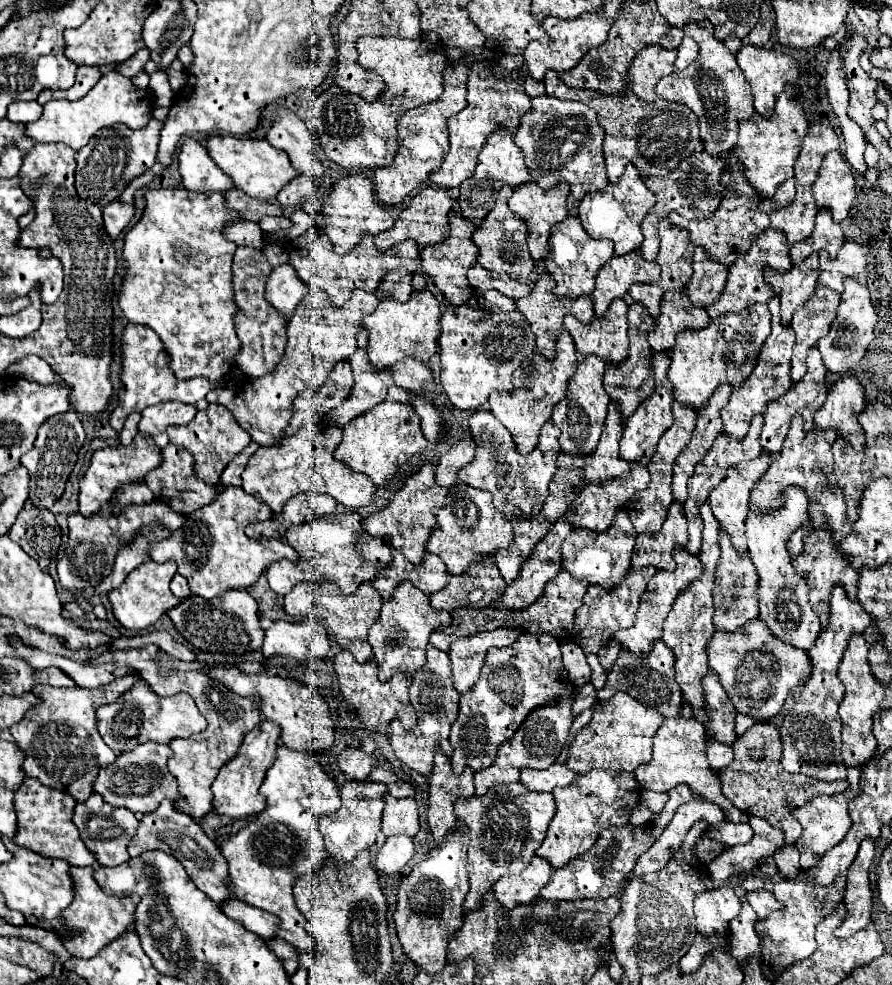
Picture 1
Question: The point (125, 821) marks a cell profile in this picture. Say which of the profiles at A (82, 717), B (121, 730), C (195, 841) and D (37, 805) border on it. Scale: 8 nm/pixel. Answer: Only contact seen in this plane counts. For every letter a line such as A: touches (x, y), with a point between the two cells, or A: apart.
A: touches (85, 800)
B: apart
C: touches (133, 837)
D: touches (80, 836)

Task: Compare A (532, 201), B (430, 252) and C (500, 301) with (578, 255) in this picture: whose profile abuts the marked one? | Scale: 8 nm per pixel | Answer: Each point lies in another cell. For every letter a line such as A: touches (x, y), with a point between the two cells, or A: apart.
A: touches (549, 237)
B: apart
C: apart

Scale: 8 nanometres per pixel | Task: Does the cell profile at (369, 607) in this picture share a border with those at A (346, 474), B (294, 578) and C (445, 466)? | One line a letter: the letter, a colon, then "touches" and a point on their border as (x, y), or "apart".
A: apart
B: touches (329, 580)
C: apart

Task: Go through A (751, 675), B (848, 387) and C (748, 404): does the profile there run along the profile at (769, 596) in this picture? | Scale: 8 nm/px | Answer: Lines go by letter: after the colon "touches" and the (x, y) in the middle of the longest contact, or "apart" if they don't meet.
A: touches (779, 637)
B: apart
C: apart

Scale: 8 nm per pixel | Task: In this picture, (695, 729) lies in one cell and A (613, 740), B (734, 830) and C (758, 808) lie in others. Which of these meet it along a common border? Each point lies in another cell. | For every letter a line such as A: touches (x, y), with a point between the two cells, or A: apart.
A: touches (651, 745)
B: touches (735, 821)
C: touches (730, 799)

